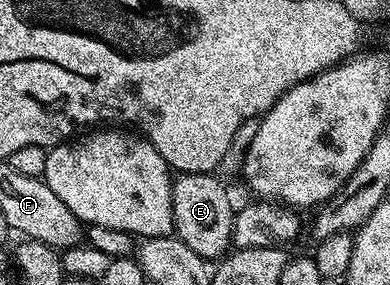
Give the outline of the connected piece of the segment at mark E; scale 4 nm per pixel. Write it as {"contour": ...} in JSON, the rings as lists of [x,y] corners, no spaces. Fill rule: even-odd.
{"contour":[[[182,172],[174,179],[171,190],[175,236],[206,262],[224,257],[233,243],[235,204],[229,201],[229,192],[219,177],[212,172]]]}

